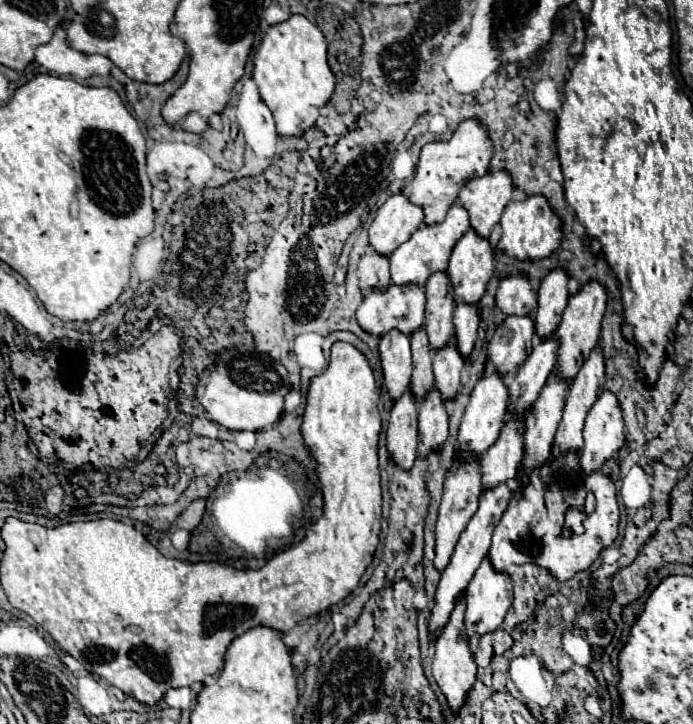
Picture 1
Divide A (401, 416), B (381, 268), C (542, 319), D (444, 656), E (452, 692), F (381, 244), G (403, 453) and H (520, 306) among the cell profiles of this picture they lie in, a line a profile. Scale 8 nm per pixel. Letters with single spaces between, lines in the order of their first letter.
A G
B
C
D E
F
H

